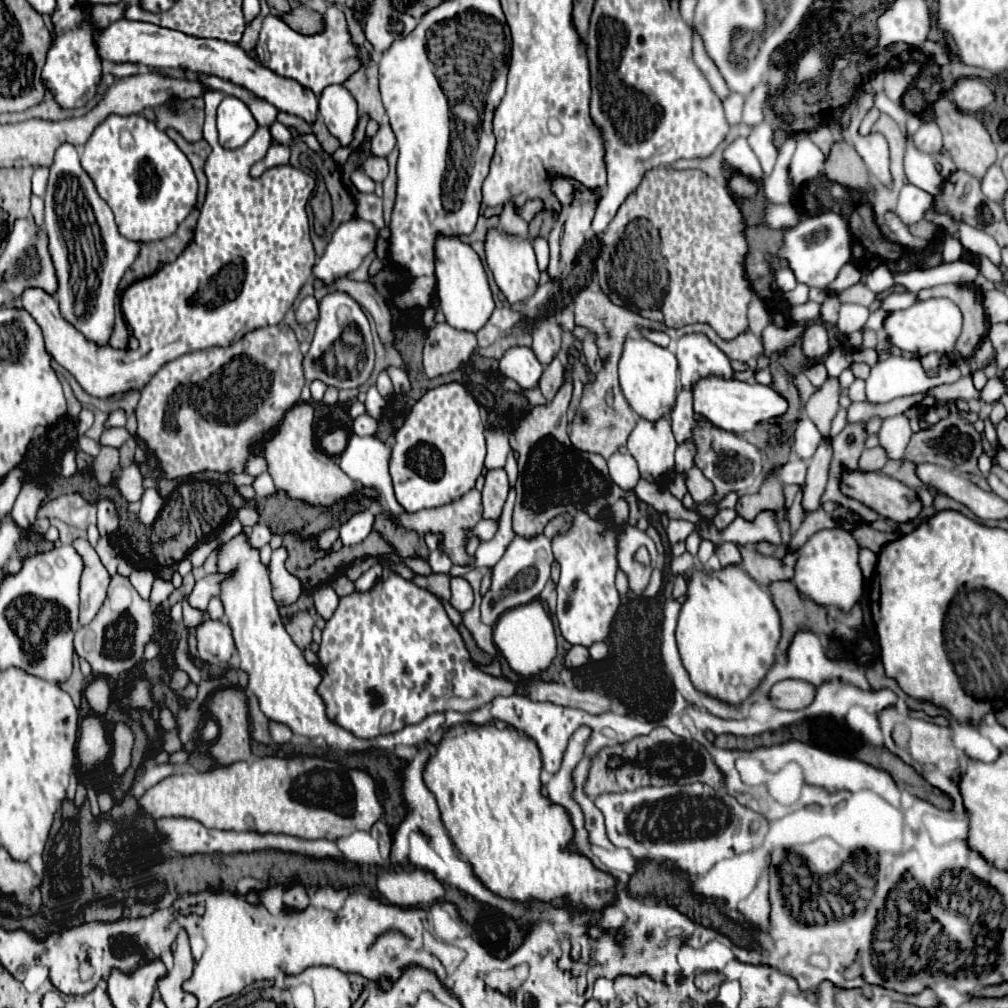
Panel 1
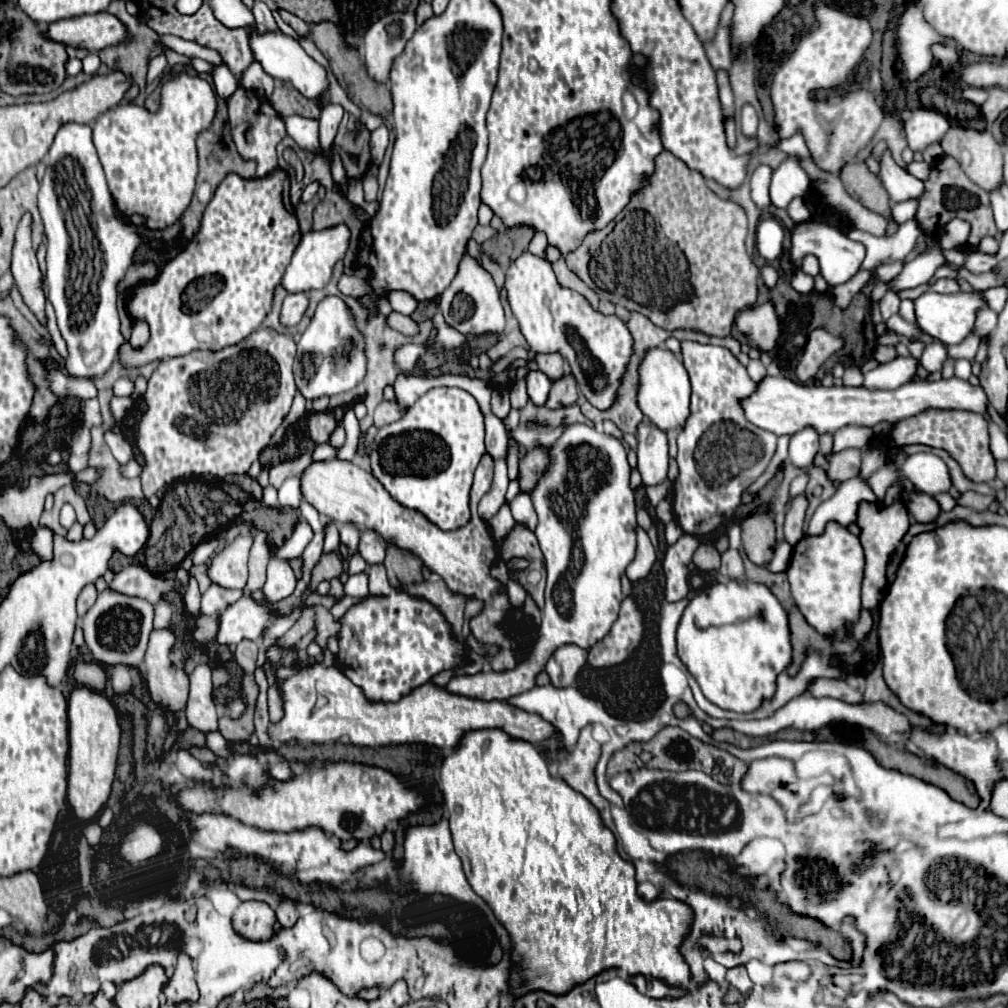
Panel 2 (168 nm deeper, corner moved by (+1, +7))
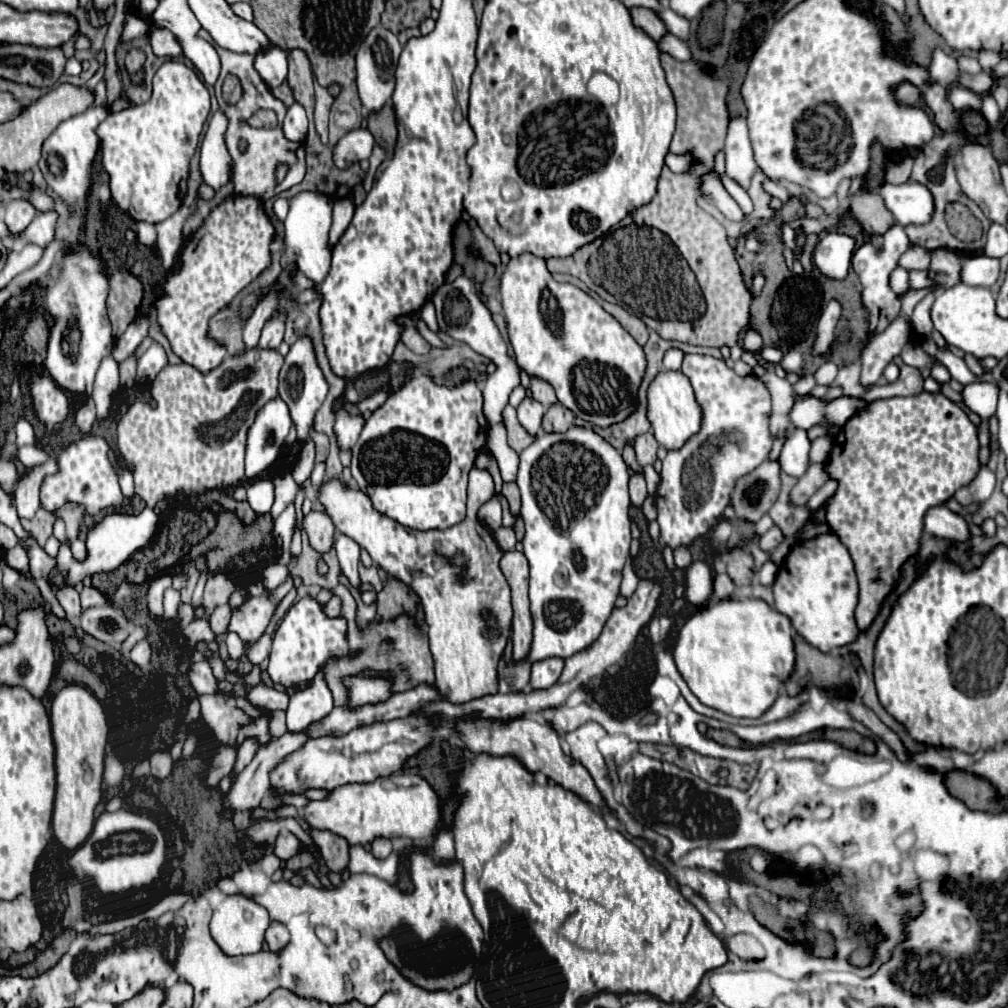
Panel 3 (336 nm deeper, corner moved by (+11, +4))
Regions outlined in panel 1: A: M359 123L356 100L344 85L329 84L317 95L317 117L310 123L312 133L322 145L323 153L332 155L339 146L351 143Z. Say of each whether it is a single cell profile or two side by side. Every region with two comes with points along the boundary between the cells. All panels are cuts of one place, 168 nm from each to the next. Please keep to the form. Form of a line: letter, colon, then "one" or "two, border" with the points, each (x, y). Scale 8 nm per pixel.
A: two, border (317, 117), (328, 130), (341, 144)

